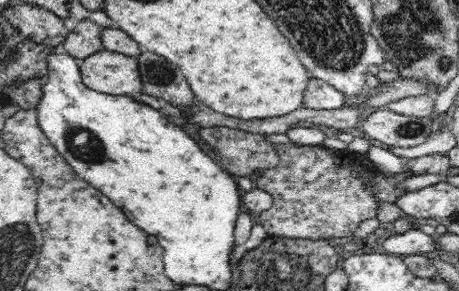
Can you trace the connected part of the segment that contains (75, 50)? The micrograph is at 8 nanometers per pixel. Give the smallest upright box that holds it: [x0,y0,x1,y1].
[60,18,103,60]

